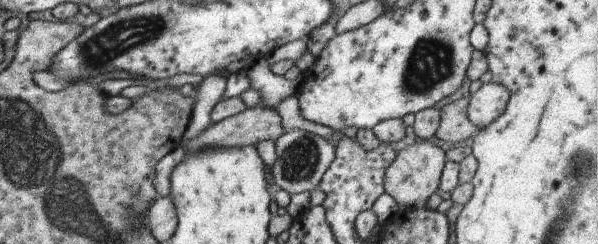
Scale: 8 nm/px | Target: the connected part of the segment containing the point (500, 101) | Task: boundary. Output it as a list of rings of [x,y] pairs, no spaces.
[[[488,83],[470,96],[467,109],[468,119],[479,129],[489,126],[507,107],[509,91],[504,85]]]

